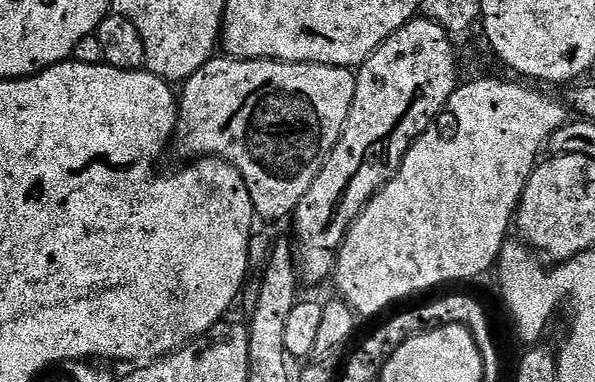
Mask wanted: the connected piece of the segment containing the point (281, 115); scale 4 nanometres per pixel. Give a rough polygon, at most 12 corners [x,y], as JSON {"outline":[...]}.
{"outline":[[214,58],[179,92],[185,158],[235,166],[292,217],[356,75]]}

